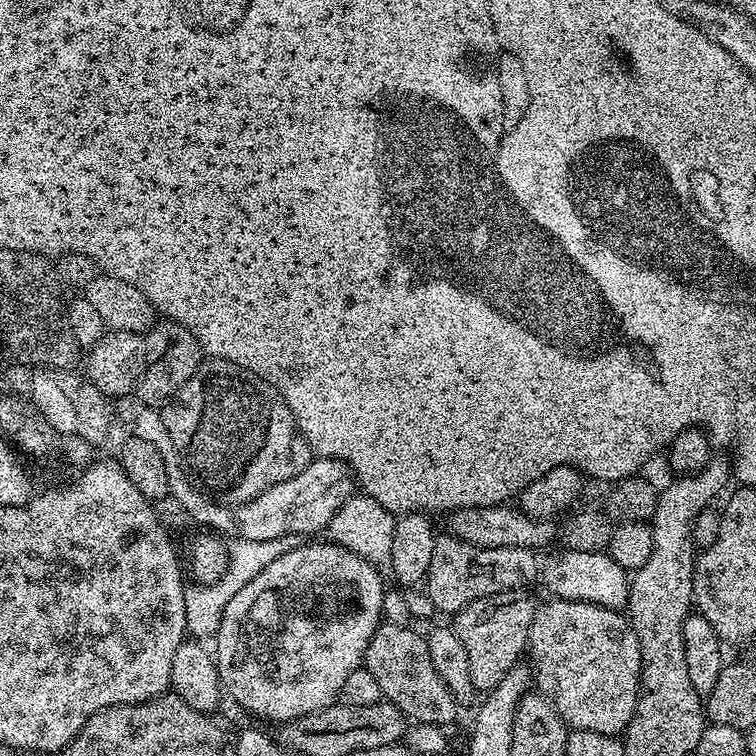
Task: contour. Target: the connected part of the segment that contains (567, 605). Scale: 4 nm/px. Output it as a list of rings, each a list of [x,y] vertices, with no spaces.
[[[549,599],[549,604],[541,603],[537,607],[534,618],[530,622],[530,630],[528,631],[528,646],[526,649],[527,659],[532,659],[530,663],[530,672],[534,677],[534,684],[538,687],[539,695],[545,696],[550,700],[556,708],[556,712],[564,719],[565,724],[572,730],[594,730],[598,734],[606,734],[607,736],[620,736],[627,729],[628,724],[632,720],[632,716],[636,712],[636,700],[640,697],[640,663],[642,662],[642,654],[638,646],[638,638],[634,634],[632,625],[627,615],[621,614],[614,608],[603,608],[600,605],[588,604],[586,601],[570,601]]]

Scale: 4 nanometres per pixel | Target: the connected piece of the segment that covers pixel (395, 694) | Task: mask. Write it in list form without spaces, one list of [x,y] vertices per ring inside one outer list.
[[[381,623],[366,646],[362,667],[370,670],[377,680],[378,690],[382,690],[384,699],[398,706],[409,721],[441,726],[451,724],[457,719],[458,702],[453,699],[446,682],[438,678],[438,672],[430,662],[427,639],[410,627]]]

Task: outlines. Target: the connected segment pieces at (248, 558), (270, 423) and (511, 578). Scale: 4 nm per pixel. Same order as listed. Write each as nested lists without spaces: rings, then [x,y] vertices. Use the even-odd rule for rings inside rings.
[[[295,536],[270,538],[270,542],[249,542],[246,538],[228,540],[228,565],[222,578],[218,578],[218,582],[213,584],[193,583],[191,586],[185,587],[187,635],[192,638],[215,637],[216,632],[220,629],[222,614],[226,610],[230,598],[234,598],[234,594],[238,594],[238,590],[242,590],[242,586],[246,586],[246,582],[254,582],[254,578],[258,578],[258,574],[262,574],[262,570],[266,566],[270,566],[270,562],[274,562],[274,558],[286,554],[296,547],[297,543]]]
[[[205,359],[171,400],[163,405],[162,411],[166,431],[174,441],[174,450],[178,450],[188,479],[200,491],[222,504],[250,502],[250,498],[258,498],[258,494],[270,490],[270,486],[286,482],[286,478],[295,478],[308,465],[310,449],[294,414],[290,414],[290,406],[286,406],[272,385],[250,374],[250,370],[234,366],[234,362],[229,360]]]
[[[451,534],[436,537],[434,554],[430,554],[430,570],[426,577],[426,595],[437,613],[455,614],[478,598],[523,589],[538,576],[538,556],[530,548],[483,548],[470,546]]]

